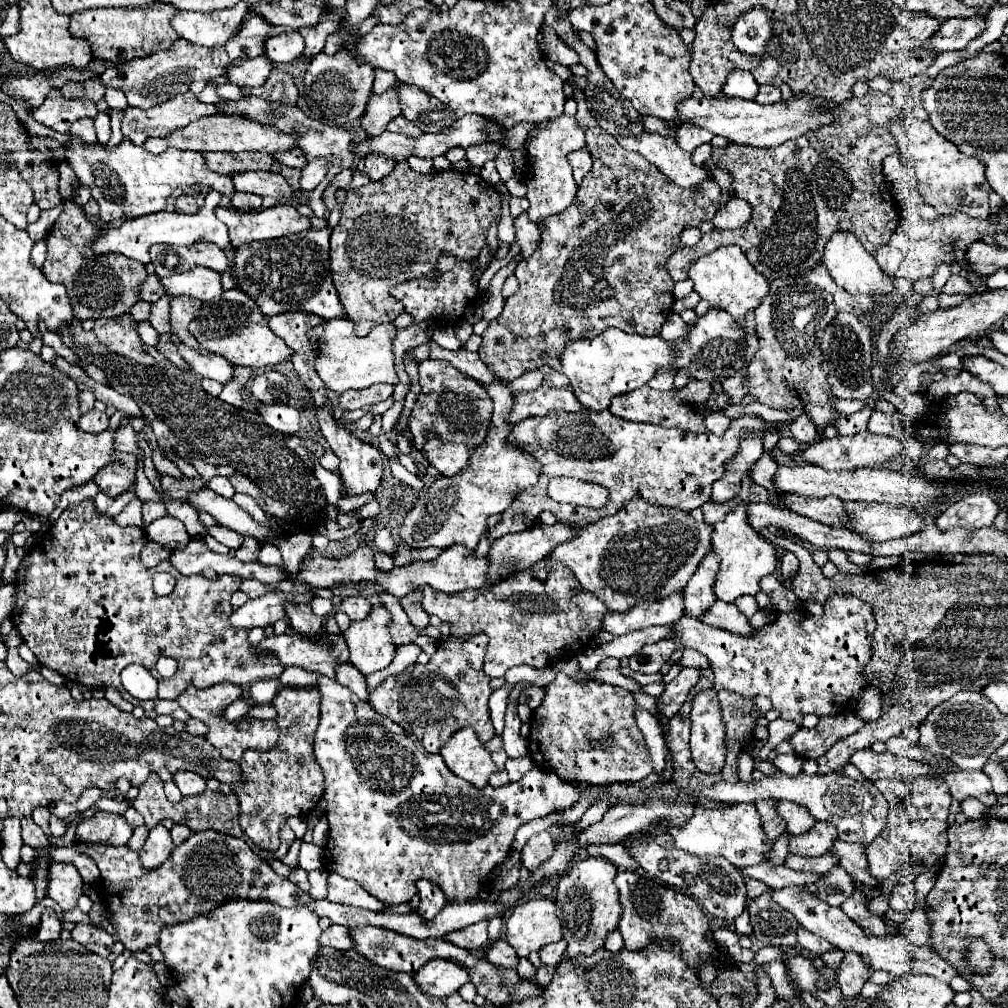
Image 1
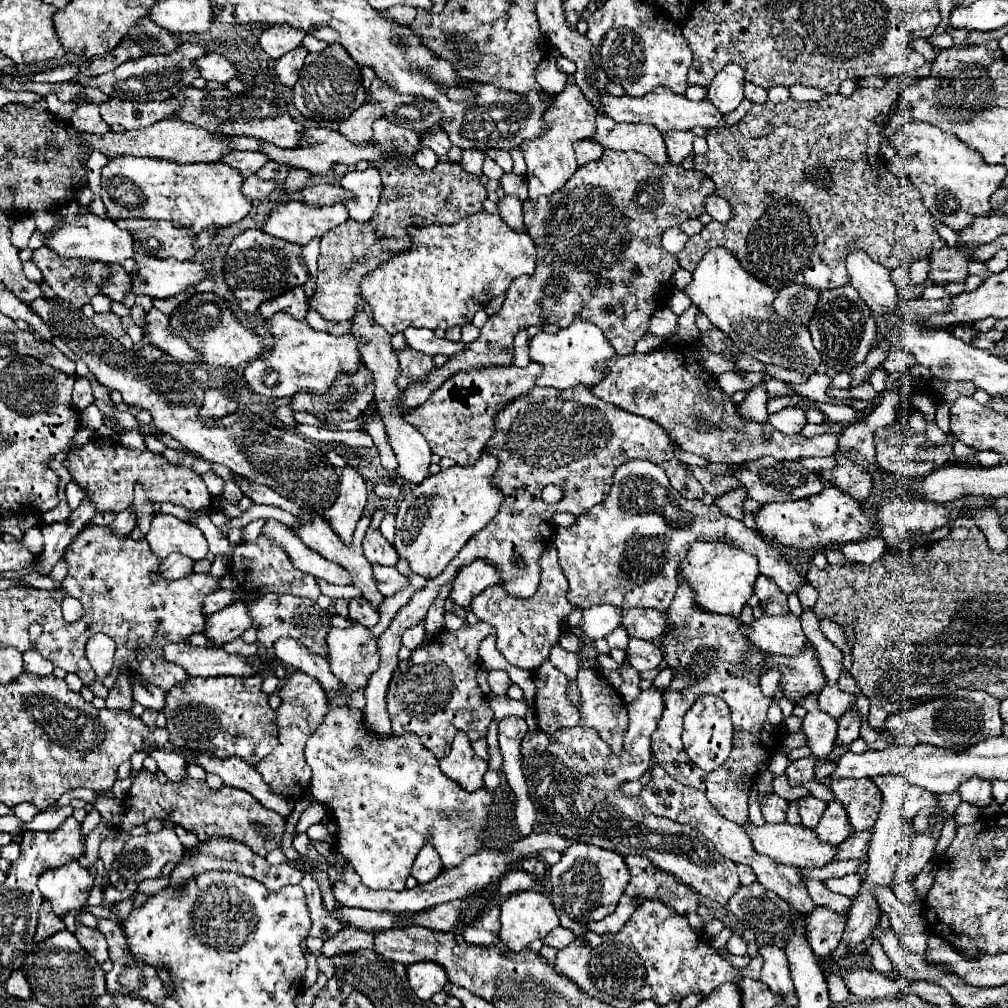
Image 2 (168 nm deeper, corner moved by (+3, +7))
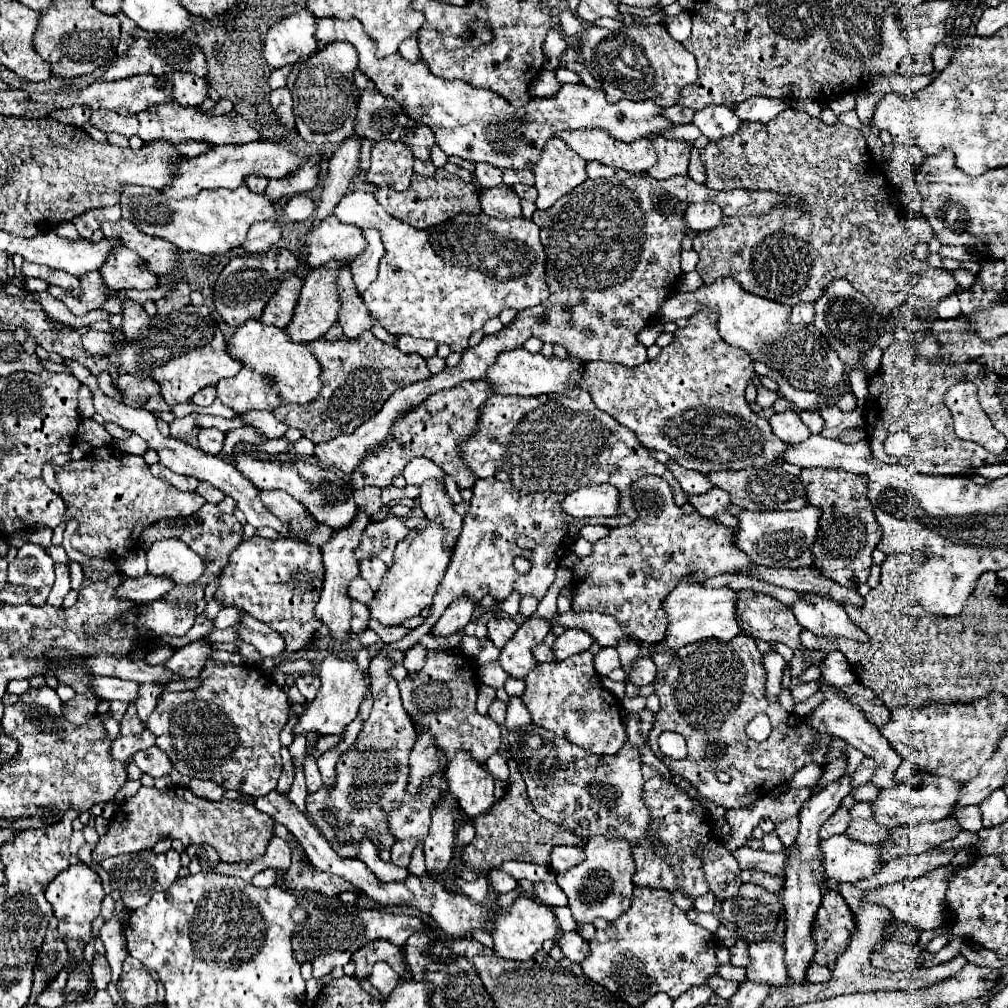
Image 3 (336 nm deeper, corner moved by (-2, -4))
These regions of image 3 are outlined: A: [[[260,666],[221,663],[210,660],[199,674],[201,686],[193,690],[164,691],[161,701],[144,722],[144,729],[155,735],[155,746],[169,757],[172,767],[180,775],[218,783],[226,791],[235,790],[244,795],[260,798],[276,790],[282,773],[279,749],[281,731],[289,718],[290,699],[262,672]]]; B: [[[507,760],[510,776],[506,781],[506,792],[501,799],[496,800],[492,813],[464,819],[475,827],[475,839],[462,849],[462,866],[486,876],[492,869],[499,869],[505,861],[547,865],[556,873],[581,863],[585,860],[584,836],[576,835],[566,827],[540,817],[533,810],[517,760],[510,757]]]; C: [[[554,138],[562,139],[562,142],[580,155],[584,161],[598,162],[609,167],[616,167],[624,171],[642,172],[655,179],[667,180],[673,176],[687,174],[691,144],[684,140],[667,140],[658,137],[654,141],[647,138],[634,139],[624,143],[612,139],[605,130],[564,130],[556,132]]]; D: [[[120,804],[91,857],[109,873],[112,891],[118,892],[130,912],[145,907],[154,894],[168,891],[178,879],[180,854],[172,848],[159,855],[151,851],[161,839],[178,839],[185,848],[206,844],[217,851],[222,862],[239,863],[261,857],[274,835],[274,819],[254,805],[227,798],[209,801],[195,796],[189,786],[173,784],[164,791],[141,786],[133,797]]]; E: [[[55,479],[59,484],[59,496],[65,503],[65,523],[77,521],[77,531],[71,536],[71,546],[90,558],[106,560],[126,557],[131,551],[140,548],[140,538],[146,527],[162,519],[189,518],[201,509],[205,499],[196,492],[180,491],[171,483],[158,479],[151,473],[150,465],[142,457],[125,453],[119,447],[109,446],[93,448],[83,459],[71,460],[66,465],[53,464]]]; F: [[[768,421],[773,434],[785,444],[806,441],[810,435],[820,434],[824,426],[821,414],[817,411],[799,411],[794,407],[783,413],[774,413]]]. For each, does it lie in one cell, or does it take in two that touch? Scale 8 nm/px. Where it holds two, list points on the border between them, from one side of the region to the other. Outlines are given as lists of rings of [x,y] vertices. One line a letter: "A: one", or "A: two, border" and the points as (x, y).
A: one
B: two, border (582, 846), (556, 845), (549, 855), (550, 865)
C: two, border (652, 142), (651, 150), (655, 155), (655, 161), (646, 173)
D: two, border (150, 850), (126, 852), (109, 856), (99, 862)
E: one
F: two, border (799, 411), (800, 420), (810, 430), (811, 434)

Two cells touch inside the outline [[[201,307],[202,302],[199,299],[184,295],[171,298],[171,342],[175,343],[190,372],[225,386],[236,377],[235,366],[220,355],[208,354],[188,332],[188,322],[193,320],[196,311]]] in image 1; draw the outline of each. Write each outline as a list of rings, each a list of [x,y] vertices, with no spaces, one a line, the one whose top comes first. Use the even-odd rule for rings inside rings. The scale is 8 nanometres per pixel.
[[[184,295],[171,298],[170,332],[178,335],[182,343],[186,343],[191,347],[196,347],[200,353],[208,354],[208,351],[200,348],[198,341],[188,332],[188,322],[193,320],[196,311],[201,307],[202,302],[199,299]]]
[[[170,332],[171,342],[175,343],[176,349],[187,362],[190,372],[200,375],[201,378],[215,380],[221,385],[229,383],[236,377],[235,366],[229,363],[225,358],[217,354],[200,353],[196,347],[188,346],[179,340],[178,335]]]

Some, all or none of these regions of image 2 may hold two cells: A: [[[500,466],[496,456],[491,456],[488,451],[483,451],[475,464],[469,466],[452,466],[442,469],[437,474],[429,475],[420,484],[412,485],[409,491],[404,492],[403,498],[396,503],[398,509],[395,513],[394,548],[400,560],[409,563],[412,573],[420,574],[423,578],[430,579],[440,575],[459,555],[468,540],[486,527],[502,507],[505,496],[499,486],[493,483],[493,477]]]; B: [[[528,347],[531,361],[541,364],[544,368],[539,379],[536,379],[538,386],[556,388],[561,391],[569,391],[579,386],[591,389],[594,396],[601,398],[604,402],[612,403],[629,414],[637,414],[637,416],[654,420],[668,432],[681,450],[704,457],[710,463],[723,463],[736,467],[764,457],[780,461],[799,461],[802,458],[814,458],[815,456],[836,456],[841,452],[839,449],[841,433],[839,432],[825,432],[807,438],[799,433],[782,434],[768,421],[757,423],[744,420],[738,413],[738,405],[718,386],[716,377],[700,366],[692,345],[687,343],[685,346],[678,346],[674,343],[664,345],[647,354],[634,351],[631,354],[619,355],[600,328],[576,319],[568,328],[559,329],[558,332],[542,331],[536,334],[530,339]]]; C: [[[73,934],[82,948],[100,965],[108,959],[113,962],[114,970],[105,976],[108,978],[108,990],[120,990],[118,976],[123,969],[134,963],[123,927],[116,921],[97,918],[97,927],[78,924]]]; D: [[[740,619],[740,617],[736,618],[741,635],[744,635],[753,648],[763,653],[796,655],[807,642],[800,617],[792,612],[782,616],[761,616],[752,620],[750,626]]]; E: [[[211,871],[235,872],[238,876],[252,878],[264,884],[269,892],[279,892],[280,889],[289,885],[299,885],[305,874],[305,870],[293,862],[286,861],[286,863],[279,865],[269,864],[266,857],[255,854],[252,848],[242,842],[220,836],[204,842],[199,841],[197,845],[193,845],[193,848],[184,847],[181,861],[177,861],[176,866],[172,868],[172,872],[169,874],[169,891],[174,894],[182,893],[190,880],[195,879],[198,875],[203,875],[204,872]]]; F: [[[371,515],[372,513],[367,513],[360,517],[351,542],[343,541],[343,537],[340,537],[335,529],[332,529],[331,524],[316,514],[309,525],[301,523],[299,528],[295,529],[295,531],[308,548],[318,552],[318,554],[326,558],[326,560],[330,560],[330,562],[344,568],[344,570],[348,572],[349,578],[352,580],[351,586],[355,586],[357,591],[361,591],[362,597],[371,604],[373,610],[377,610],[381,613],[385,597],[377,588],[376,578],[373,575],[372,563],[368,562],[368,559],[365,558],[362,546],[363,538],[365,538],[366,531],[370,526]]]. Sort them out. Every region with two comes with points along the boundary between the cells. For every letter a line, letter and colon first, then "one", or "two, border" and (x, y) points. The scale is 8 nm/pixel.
A: one
B: two, border (617, 353), (607, 364), (607, 374), (594, 387), (590, 388)
C: two, border (97, 926), (105, 937), (109, 958)
D: one
E: one
F: one

